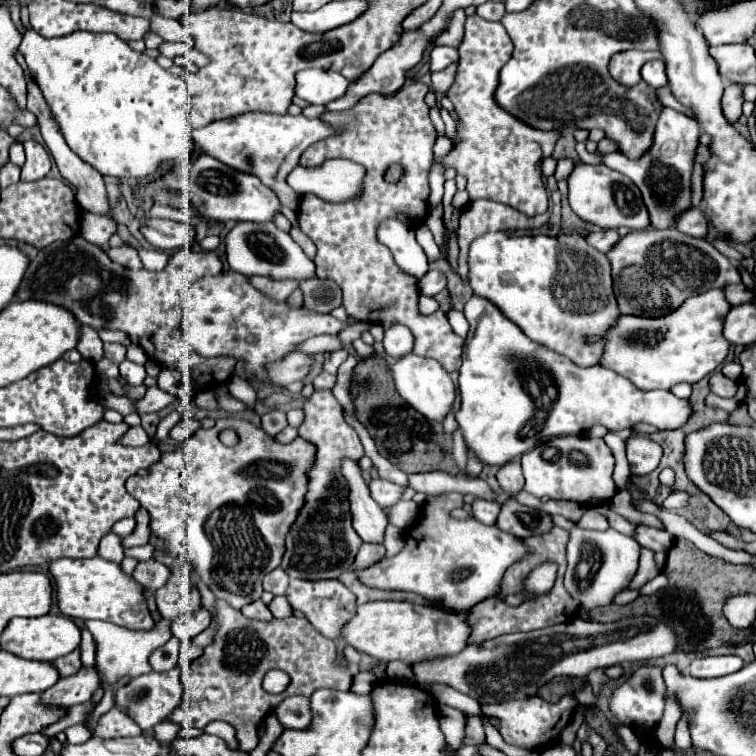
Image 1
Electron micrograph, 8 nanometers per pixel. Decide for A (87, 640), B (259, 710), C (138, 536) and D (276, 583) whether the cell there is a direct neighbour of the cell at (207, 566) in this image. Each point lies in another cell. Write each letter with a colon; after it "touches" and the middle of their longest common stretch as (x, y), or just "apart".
A: apart
B: touches (229, 603)
C: touches (148, 519)
D: touches (266, 574)

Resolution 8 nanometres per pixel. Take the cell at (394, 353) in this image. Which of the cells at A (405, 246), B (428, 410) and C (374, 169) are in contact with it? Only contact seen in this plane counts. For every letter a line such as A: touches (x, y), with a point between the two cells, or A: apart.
A: apart
B: touches (401, 357)
C: touches (408, 329)

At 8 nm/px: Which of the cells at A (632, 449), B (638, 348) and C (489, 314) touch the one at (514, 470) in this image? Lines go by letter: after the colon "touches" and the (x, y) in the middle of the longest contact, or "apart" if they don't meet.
A: apart
B: apart
C: touches (509, 461)

